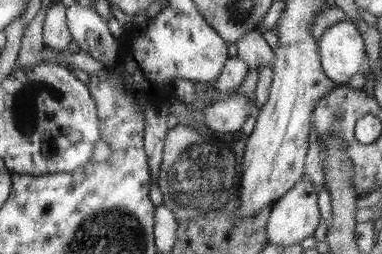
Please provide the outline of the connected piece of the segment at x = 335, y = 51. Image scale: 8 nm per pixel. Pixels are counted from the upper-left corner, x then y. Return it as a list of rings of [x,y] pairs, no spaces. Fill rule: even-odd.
[[[349,21],[329,26],[321,36],[320,53],[325,74],[338,84],[348,84],[361,70],[365,44],[359,29]]]

